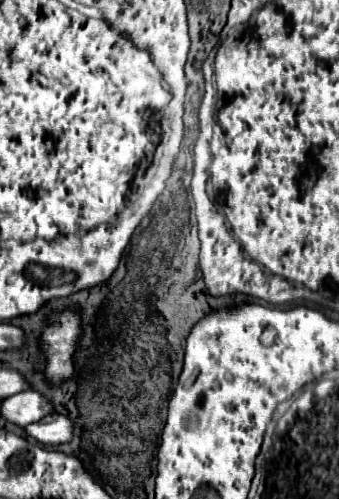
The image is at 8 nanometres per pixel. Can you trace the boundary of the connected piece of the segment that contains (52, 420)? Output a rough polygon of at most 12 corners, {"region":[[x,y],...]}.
{"region":[[48,414],[24,426],[40,444],[58,446],[72,438],[66,416]]}

